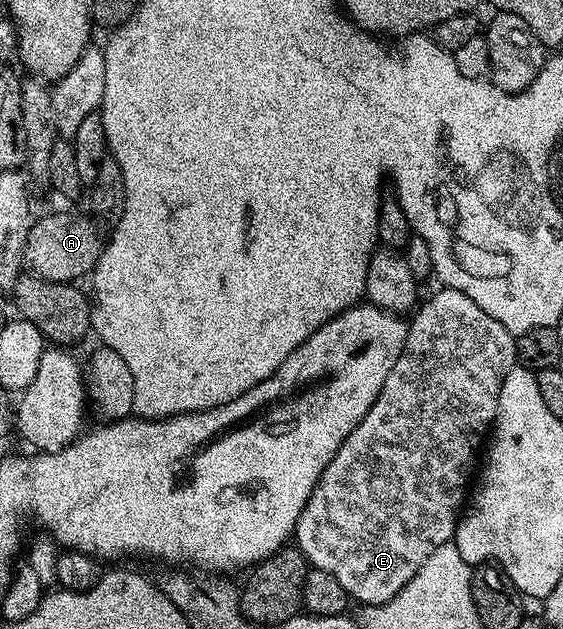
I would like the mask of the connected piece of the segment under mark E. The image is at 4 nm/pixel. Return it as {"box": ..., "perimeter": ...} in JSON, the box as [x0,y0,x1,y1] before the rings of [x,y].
{"box":[294,289,517,607],"perimeter":[[[441,289],[437,295],[430,296],[423,303],[424,300],[419,304],[415,314],[411,316],[413,319],[410,319],[408,323],[406,345],[402,349],[398,361],[394,361],[394,369],[390,369],[390,377],[386,377],[386,385],[382,385],[374,405],[370,405],[370,409],[366,413],[366,417],[362,417],[362,421],[352,430],[350,437],[346,437],[346,441],[342,441],[342,445],[338,449],[338,453],[334,453],[330,465],[326,465],[314,493],[310,493],[310,501],[306,501],[306,505],[302,509],[294,536],[295,546],[300,548],[304,558],[315,570],[325,571],[332,574],[333,577],[338,577],[338,582],[342,584],[342,589],[346,589],[349,600],[356,602],[357,599],[360,605],[370,607],[389,603],[412,580],[414,573],[418,573],[418,569],[422,569],[422,565],[430,557],[430,553],[434,553],[434,549],[453,542],[456,525],[462,514],[462,508],[465,506],[466,496],[469,494],[470,484],[474,479],[474,472],[478,467],[476,450],[479,449],[480,442],[482,442],[482,447],[495,421],[503,378],[510,373],[517,362],[514,336],[502,325],[498,325],[498,321],[494,321],[494,317],[490,317],[490,313],[478,309],[478,305],[474,305],[474,301],[470,301],[470,297],[466,297],[466,293]]]}

